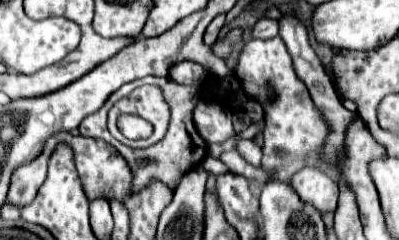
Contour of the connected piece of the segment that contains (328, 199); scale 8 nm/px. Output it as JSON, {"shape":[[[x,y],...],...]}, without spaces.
{"shape":[[[303,168],[301,172],[291,176],[291,186],[301,198],[309,204],[313,204],[321,214],[323,212],[335,212],[337,198],[339,198],[339,186],[327,178],[317,168]]]}

